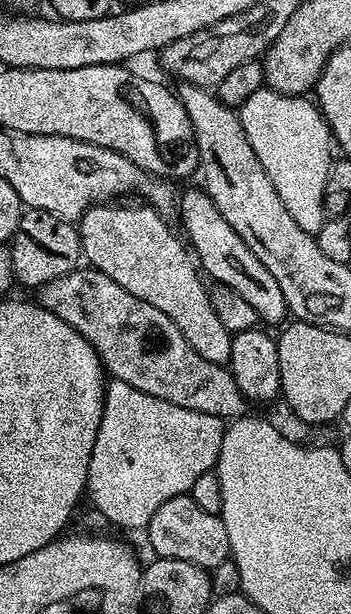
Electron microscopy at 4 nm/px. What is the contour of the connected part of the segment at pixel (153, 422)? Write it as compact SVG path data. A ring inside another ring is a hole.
M110 379L88 465L87 498L117 526L146 527L160 504L188 493L200 476L216 467L225 427L224 419L185 409Z

